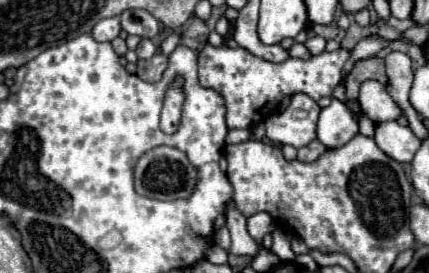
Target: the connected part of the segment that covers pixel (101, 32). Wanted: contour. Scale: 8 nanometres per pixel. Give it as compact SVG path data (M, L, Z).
M113 16L113 18L105 18L101 20L95 28L93 28L93 38L99 40L99 42L111 42L113 38L117 38L121 32L121 20L119 16Z

